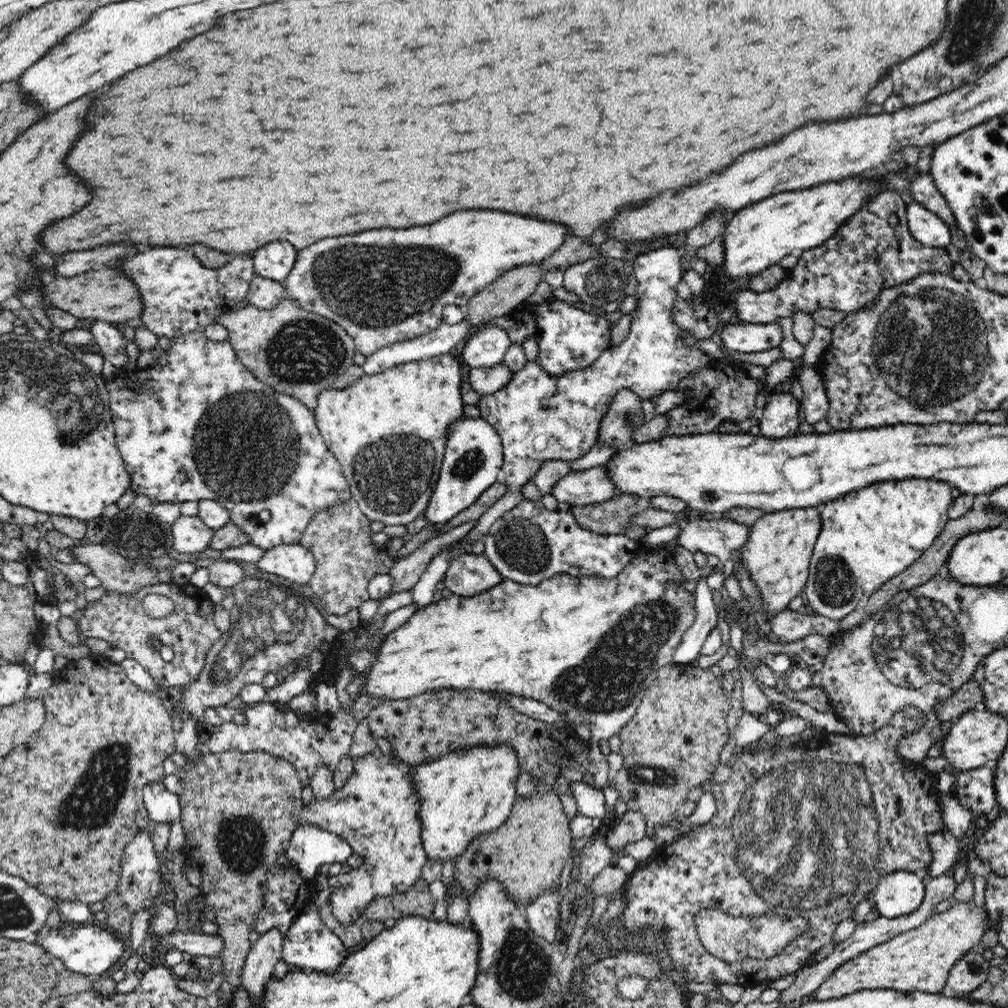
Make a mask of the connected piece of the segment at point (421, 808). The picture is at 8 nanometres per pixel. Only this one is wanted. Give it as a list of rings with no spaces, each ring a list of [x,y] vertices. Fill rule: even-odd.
[[[506,745],[472,748],[409,770],[409,781],[417,796],[420,838],[427,860],[443,863],[464,854],[476,836],[502,826],[517,802],[515,784],[521,772],[516,753]]]

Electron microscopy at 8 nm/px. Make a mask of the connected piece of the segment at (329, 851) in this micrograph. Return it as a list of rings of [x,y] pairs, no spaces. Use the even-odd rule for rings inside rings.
[[[298,824],[286,856],[302,880],[311,880],[320,865],[342,863],[352,853],[350,845],[340,836],[314,824]]]

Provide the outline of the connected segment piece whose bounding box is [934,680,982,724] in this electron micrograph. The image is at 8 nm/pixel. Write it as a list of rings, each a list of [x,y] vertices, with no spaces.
[[[972,680],[962,684],[958,690],[954,690],[944,702],[934,704],[934,715],[940,724],[947,721],[953,722],[962,714],[974,710],[974,706],[980,702],[982,702],[982,691]]]

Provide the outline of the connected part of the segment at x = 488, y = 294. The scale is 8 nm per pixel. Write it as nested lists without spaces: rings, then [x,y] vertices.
[[[532,262],[532,264],[518,264],[516,268],[508,270],[504,275],[493,280],[486,288],[483,288],[476,295],[473,295],[470,304],[463,307],[465,318],[473,326],[484,324],[487,320],[497,318],[498,316],[508,315],[518,305],[528,300],[538,284],[545,278],[545,270],[541,266],[542,262]]]

